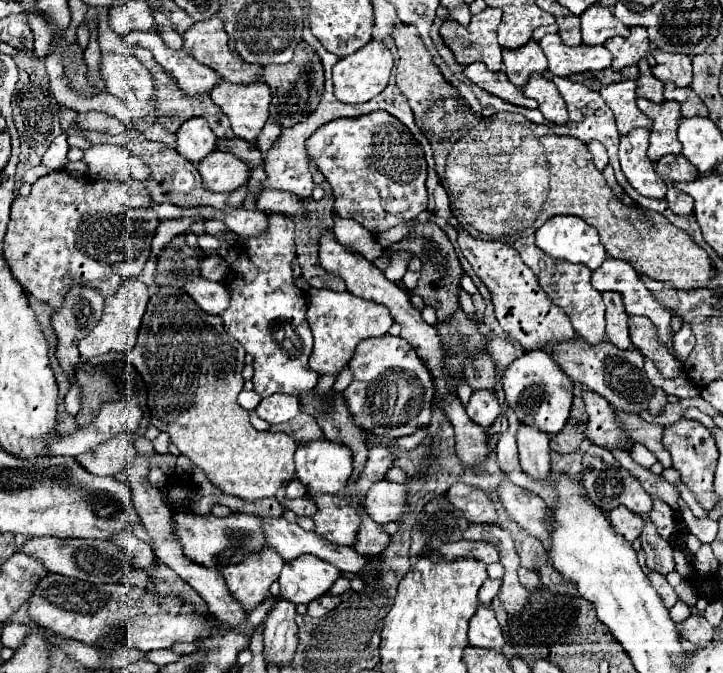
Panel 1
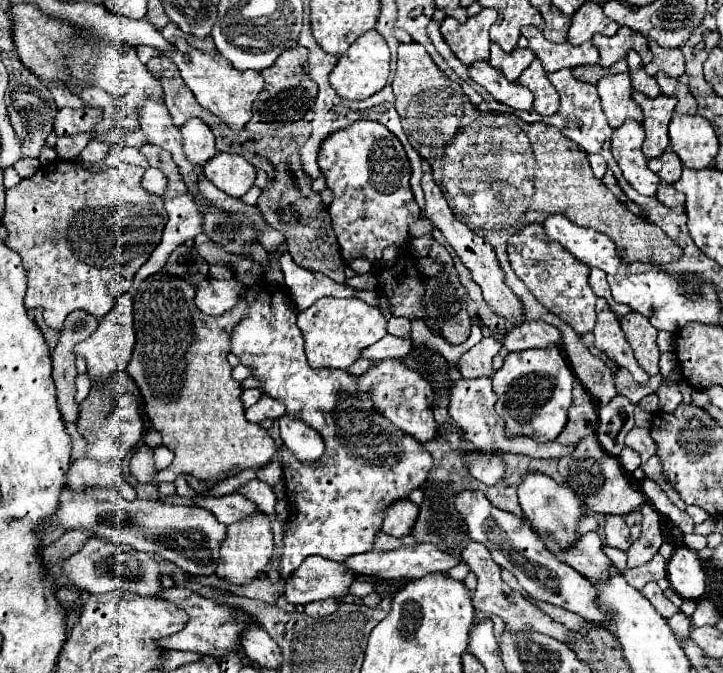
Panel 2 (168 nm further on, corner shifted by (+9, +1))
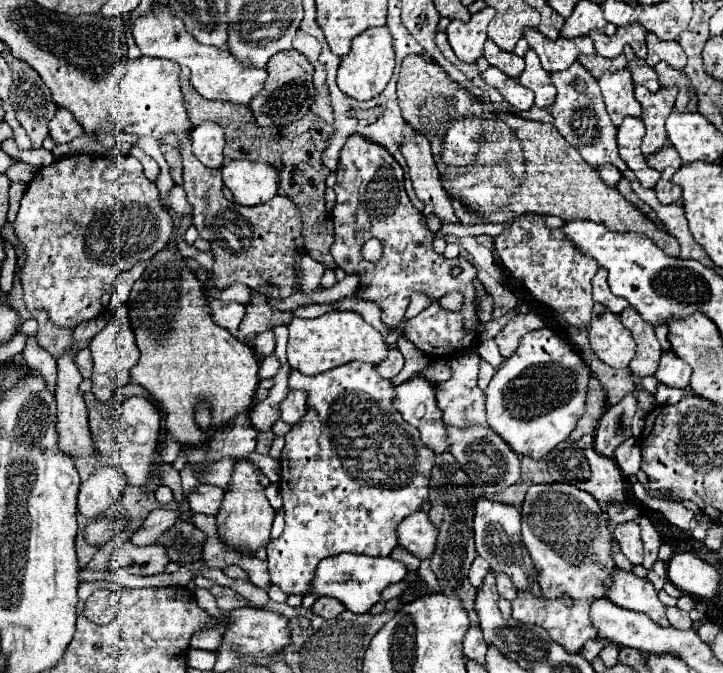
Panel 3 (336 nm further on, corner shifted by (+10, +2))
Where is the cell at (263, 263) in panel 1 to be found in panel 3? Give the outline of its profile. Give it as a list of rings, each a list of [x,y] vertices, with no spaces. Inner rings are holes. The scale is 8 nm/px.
[[[350,362],[316,376],[304,376],[292,370],[288,386],[308,392],[308,408],[298,426],[286,434],[286,446],[280,458],[280,494],[284,498],[286,526],[282,536],[268,544],[268,572],[272,584],[280,586],[286,594],[306,596],[312,590],[316,566],[324,558],[342,552],[390,556],[398,546],[398,524],[428,500],[434,452],[422,444],[420,432],[406,424],[394,408],[394,384],[392,380],[384,380],[372,364]]]

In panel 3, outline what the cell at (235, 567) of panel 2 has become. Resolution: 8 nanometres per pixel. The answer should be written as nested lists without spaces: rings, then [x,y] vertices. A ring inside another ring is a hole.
[[[248,458],[236,460],[230,484],[224,492],[224,500],[222,500],[224,504],[220,504],[220,510],[216,514],[218,534],[224,538],[224,544],[232,550],[248,548],[250,552],[256,552],[260,546],[268,544],[268,540],[270,540],[274,508],[270,506],[268,498],[264,496],[264,486],[260,484],[256,470],[258,470],[258,466],[254,466]]]

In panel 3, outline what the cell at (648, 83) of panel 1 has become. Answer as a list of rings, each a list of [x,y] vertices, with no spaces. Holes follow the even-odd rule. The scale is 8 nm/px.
[[[632,56],[628,58],[628,70],[632,74],[632,80],[634,84],[642,84],[646,86],[650,92],[658,92],[660,90],[660,84],[658,84],[658,76],[654,72],[652,66],[648,66],[644,60]]]

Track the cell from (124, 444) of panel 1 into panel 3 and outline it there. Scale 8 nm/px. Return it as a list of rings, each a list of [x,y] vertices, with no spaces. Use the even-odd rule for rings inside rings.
[[[98,468],[78,494],[78,510],[86,518],[96,518],[114,508],[126,490],[126,478],[116,468]]]

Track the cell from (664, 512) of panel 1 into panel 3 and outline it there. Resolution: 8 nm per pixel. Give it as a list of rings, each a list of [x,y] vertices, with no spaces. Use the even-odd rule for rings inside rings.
[[[646,516],[640,518],[640,528],[642,528],[642,542],[644,542],[644,568],[650,570],[654,566],[654,562],[658,560],[660,536]]]

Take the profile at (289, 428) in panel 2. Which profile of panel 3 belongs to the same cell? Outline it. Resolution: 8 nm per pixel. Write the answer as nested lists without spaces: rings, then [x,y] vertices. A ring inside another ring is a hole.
[[[290,390],[286,400],[280,404],[282,420],[288,422],[290,426],[296,426],[300,418],[306,414],[306,392],[304,390]]]

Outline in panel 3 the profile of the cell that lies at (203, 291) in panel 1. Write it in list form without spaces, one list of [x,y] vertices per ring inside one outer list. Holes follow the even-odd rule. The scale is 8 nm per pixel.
[[[210,298],[208,304],[210,304],[210,310],[212,310],[214,322],[222,328],[228,328],[230,334],[236,336],[238,326],[240,326],[242,318],[246,316],[246,308],[238,302],[222,302],[218,298]]]

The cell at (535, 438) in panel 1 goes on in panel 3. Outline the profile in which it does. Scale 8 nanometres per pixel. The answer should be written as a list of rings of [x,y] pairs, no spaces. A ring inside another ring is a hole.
[[[554,482],[554,484],[536,484],[536,486],[530,486],[530,490],[528,490],[528,494],[526,494],[526,500],[524,500],[524,504],[522,504],[522,542],[526,544],[526,548],[528,548],[528,552],[530,552],[530,556],[532,556],[532,564],[534,564],[534,570],[536,570],[536,576],[534,576],[532,580],[538,582],[538,586],[540,586],[540,590],[542,590],[542,598],[540,598],[540,596],[534,596],[532,592],[518,592],[518,596],[512,600],[512,618],[518,620],[518,622],[532,622],[532,624],[542,626],[544,630],[548,630],[548,634],[550,634],[566,652],[578,654],[578,650],[580,650],[588,640],[598,638],[598,630],[592,626],[588,612],[590,612],[590,606],[592,606],[594,600],[606,598],[606,588],[610,588],[610,576],[614,576],[614,568],[616,568],[614,554],[612,554],[612,542],[614,542],[614,538],[612,538],[612,532],[610,532],[610,528],[608,528],[608,520],[606,520],[606,516],[604,516],[604,510],[602,510],[602,506],[600,506],[588,492],[582,492],[582,490],[578,490],[578,488],[574,488],[574,486],[568,486],[568,484],[558,484],[558,482]],[[562,596],[570,596],[570,598],[572,598],[572,604],[566,604],[566,602],[562,600]]]

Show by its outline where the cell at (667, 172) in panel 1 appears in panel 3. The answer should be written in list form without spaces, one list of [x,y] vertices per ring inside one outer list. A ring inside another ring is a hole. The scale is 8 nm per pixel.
[[[664,146],[662,150],[650,154],[646,158],[646,162],[648,162],[650,168],[658,170],[662,174],[662,178],[666,178],[666,180],[670,180],[674,176],[674,172],[682,166],[682,160],[672,146]]]

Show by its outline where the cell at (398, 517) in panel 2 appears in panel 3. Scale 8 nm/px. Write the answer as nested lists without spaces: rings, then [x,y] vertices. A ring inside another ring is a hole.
[[[422,510],[410,514],[398,526],[400,546],[410,550],[420,560],[430,558],[434,554],[436,538],[438,538],[438,530],[434,530],[432,526],[434,524],[428,520],[428,516]]]

